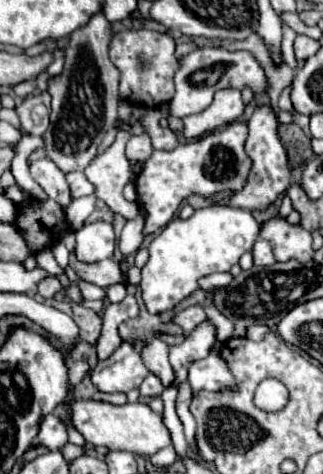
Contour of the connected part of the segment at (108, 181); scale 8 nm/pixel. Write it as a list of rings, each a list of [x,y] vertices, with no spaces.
[[[120,130],[116,134],[116,140],[84,168],[84,174],[94,184],[96,198],[104,200],[116,214],[122,214],[124,218],[132,220],[136,218],[138,210],[134,210],[134,206],[126,202],[122,196],[124,186],[132,178],[130,160],[126,160],[124,154],[124,146],[128,138],[130,134]]]

